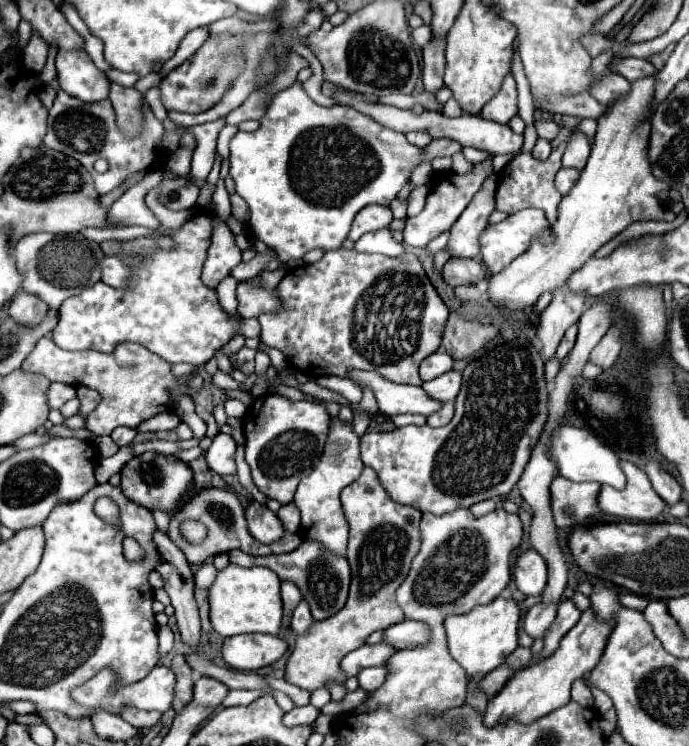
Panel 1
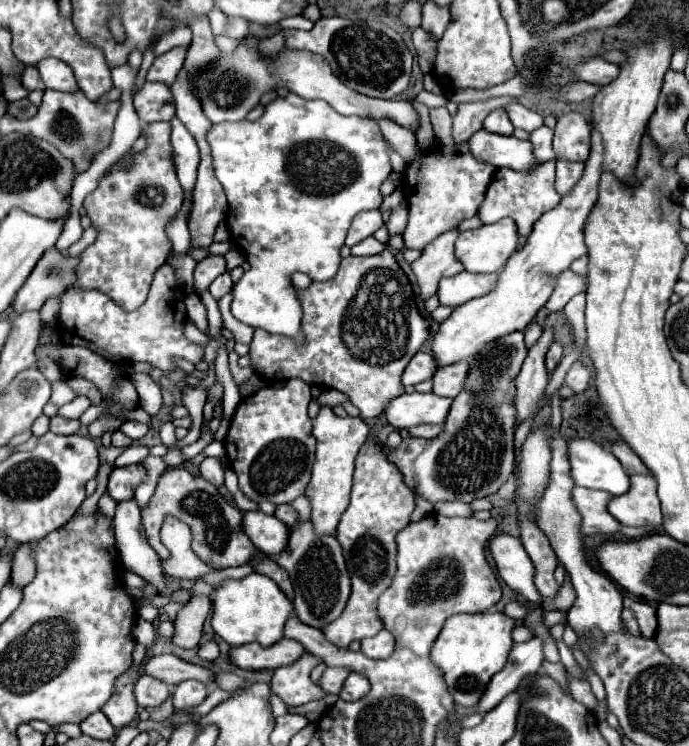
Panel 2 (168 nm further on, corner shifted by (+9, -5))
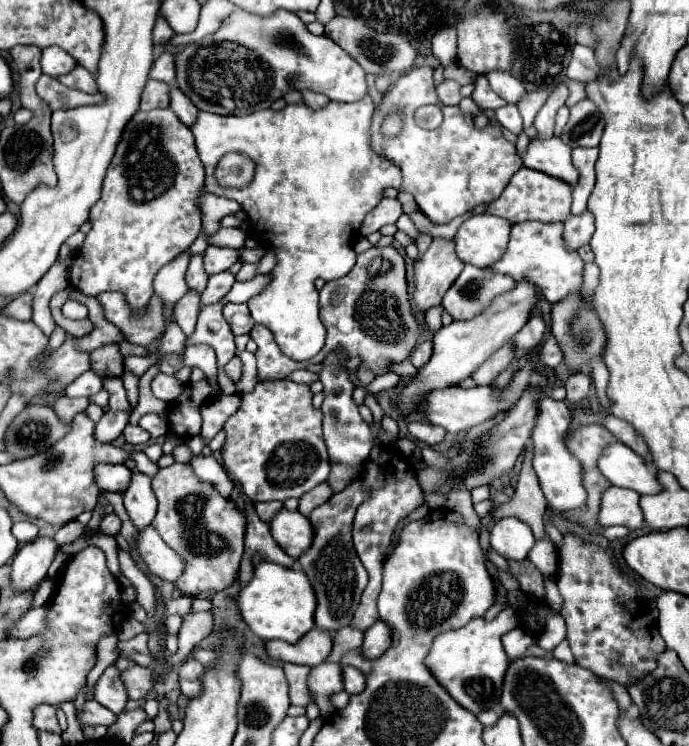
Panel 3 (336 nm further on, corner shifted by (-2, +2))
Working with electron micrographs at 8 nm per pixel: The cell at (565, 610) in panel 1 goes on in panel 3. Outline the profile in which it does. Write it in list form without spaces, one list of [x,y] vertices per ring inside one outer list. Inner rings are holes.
[[[515,628],[503,636],[503,648],[511,660],[527,656],[527,648],[537,644],[537,636],[529,634],[523,628]]]

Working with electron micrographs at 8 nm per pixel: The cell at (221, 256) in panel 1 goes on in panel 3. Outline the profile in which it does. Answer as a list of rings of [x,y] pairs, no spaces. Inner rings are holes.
[[[209,246],[205,250],[205,272],[207,274],[229,270],[235,262],[237,262],[237,250],[221,248],[221,246]]]

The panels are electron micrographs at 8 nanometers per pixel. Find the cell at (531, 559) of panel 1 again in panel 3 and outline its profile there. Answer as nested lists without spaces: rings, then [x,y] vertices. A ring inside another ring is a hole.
[[[501,518],[491,530],[491,548],[507,560],[523,562],[533,544],[531,528],[517,518]]]

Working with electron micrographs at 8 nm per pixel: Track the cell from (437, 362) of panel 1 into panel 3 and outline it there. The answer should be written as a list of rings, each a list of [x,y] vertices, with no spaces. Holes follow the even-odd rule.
[[[427,340],[427,342],[421,342],[415,352],[411,354],[411,364],[419,370],[423,368],[423,364],[427,364],[427,360],[431,358],[431,352],[433,352],[433,344]]]

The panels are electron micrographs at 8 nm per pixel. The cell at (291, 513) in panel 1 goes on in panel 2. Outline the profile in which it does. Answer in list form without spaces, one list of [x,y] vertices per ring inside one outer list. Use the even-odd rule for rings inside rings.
[[[278,505],[276,517],[280,521],[284,521],[288,527],[292,527],[296,523],[296,519],[298,519],[298,513],[296,513],[296,509],[292,505]]]

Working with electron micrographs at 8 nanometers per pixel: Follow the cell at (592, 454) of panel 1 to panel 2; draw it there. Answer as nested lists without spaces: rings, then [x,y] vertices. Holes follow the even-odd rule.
[[[572,439],[568,445],[572,459],[572,479],[588,489],[602,489],[612,495],[624,495],[630,481],[620,461],[602,445],[590,439]]]

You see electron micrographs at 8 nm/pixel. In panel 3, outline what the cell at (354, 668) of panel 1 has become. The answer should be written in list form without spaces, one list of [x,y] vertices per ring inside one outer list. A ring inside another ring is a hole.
[[[323,662],[319,666],[313,666],[313,670],[309,674],[309,690],[315,696],[313,702],[319,704],[319,708],[321,708],[321,716],[329,716],[333,712],[329,696],[343,690],[341,664]]]

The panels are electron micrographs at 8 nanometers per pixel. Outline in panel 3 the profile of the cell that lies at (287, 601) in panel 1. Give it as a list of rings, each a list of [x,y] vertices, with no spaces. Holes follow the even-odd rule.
[[[253,504],[247,506],[247,536],[245,536],[245,554],[241,560],[241,572],[239,572],[239,584],[245,586],[251,580],[251,560],[253,556],[261,556],[263,560],[281,564],[285,568],[293,568],[295,560],[281,550],[281,546],[273,540],[269,532],[269,524],[261,522],[257,512],[253,510]]]

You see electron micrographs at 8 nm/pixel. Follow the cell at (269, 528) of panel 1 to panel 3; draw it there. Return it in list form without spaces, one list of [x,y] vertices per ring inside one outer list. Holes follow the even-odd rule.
[[[281,508],[275,514],[275,518],[269,522],[269,528],[277,544],[287,554],[291,554],[291,558],[299,558],[311,546],[311,540],[313,540],[311,522],[299,512]]]

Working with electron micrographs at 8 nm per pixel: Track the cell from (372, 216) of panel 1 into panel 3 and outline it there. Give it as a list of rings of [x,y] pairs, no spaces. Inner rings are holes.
[[[383,198],[383,200],[373,208],[373,212],[363,220],[359,232],[361,232],[361,236],[367,236],[367,234],[379,230],[379,228],[385,226],[385,224],[395,224],[401,214],[403,214],[403,210],[401,210],[399,200]]]

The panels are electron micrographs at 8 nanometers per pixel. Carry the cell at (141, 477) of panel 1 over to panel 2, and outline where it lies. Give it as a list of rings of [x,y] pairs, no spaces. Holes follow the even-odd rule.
[[[130,465],[130,467],[122,467],[122,469],[112,469],[110,477],[108,477],[108,495],[120,503],[124,499],[132,499],[134,497],[134,489],[136,485],[144,479],[144,473],[140,465]]]

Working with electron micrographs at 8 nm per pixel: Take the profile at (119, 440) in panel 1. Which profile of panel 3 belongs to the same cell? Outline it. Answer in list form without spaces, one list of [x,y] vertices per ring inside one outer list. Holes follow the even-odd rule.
[[[127,424],[125,430],[123,430],[123,436],[129,444],[147,444],[151,440],[149,432],[145,432],[141,426],[133,426],[133,424]]]

